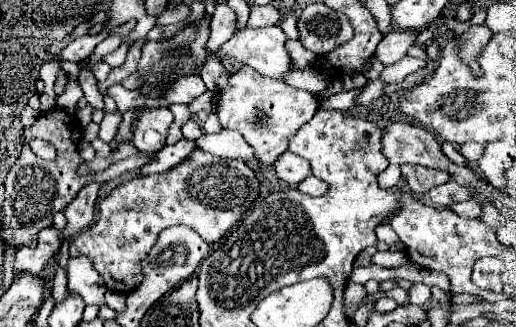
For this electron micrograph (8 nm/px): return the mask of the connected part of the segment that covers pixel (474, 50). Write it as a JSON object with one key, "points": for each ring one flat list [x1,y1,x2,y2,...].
{"points":[[479,24,479,26,471,26,465,34,461,34,461,46,459,46,459,56,471,64,471,68,475,66,475,58,481,50,481,46,487,46,487,42,491,40,493,32,487,28,487,24]]}

